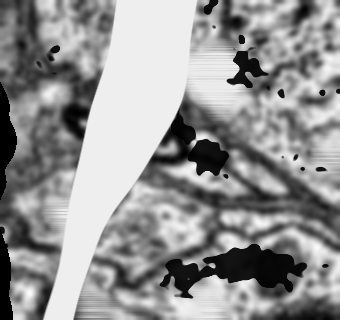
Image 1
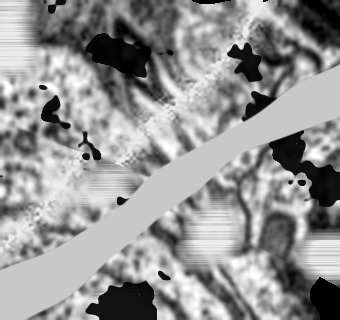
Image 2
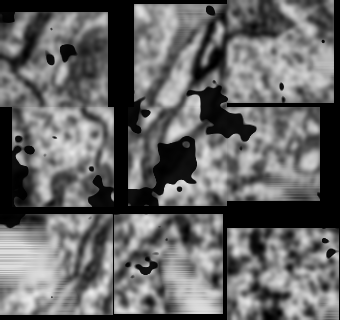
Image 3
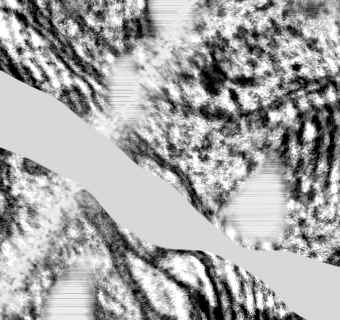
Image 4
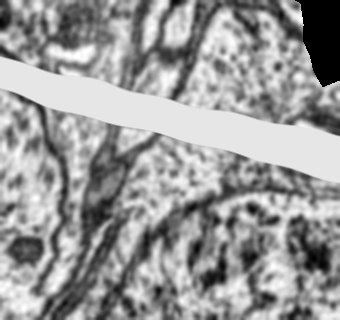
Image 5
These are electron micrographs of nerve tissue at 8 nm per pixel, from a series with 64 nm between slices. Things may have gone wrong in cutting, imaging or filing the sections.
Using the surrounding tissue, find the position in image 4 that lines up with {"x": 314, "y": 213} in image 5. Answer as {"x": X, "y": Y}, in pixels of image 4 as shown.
{"x": 298, "y": 67}

